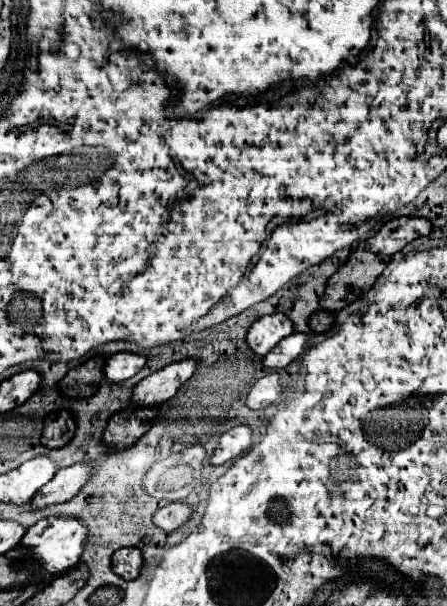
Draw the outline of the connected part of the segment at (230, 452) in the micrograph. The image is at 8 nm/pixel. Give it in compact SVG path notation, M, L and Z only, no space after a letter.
M248 425L232 427L230 431L226 431L220 437L218 449L214 451L214 457L210 461L212 461L212 465L222 465L222 463L242 455L250 445L252 445L252 429Z

